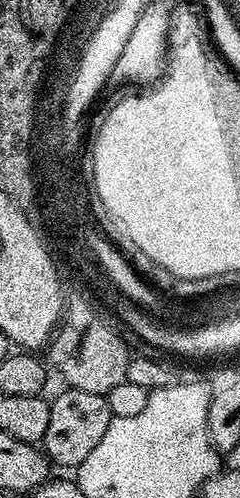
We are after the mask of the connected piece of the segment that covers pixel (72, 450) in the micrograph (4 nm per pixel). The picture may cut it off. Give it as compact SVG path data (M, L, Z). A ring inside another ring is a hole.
M71 387L65 390L65 393L51 398L50 423L46 427L42 449L53 466L61 465L72 471L82 463L82 459L86 459L86 455L90 455L90 451L94 451L94 447L98 447L102 435L106 435L106 427L110 427L114 410L105 394L78 391Z

